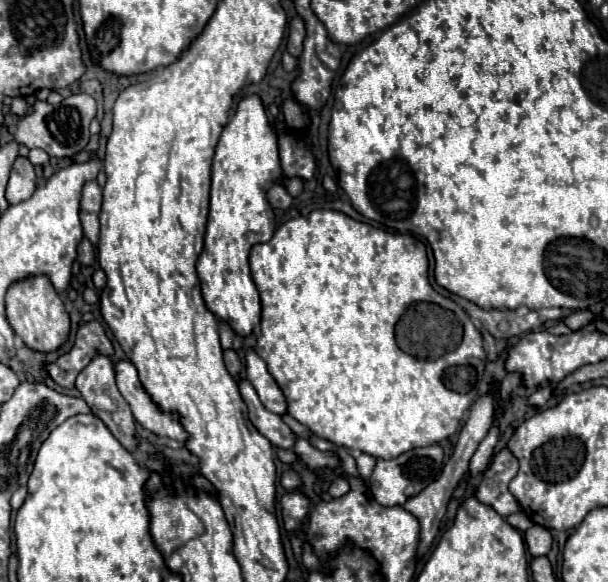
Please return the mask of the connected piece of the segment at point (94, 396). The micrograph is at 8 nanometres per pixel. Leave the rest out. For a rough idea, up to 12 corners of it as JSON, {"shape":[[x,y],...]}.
{"shape":[[93,356],[75,388],[111,434],[135,450],[135,418],[109,356]]}

